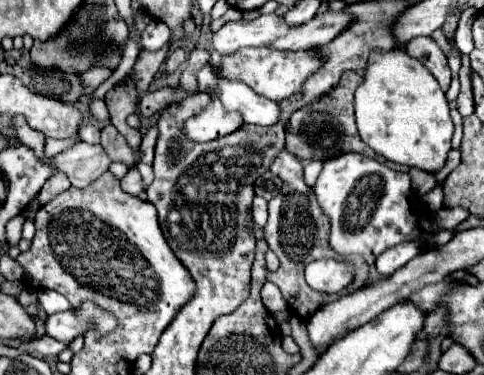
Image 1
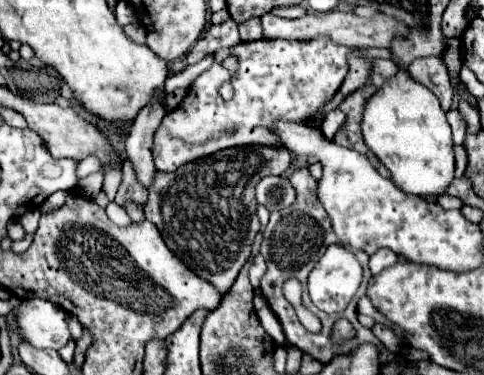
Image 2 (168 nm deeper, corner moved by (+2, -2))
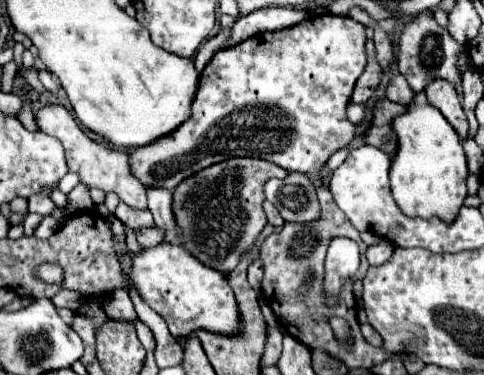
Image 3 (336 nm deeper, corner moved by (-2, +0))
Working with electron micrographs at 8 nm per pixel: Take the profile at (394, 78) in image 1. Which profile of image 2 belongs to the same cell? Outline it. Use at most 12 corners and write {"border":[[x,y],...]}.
{"border":[[404,68],[366,98],[362,136],[406,194],[444,194],[452,134]]}

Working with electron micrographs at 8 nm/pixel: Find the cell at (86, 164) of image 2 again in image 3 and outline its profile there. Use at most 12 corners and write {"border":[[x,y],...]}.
{"border":[[68,172],[58,189],[68,194],[80,183],[76,173]]}

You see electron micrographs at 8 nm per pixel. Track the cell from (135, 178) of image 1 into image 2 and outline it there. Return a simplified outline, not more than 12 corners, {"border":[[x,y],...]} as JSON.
{"border":[[110,202],[106,207],[107,216],[118,226],[131,222],[122,207]]}

